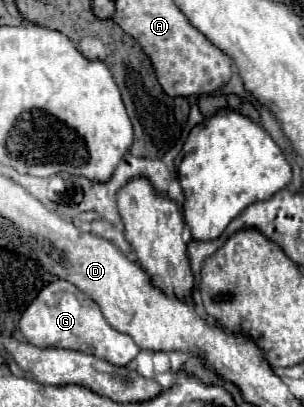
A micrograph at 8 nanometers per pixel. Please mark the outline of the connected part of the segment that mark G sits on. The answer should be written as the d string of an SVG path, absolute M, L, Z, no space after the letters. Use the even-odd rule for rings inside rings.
M53 280L41 290L33 304L23 312L19 320L19 330L27 338L27 342L37 348L79 350L107 360L115 366L125 366L139 354L139 346L133 342L133 338L113 330L103 318L97 302L93 302L87 294L65 280Z

